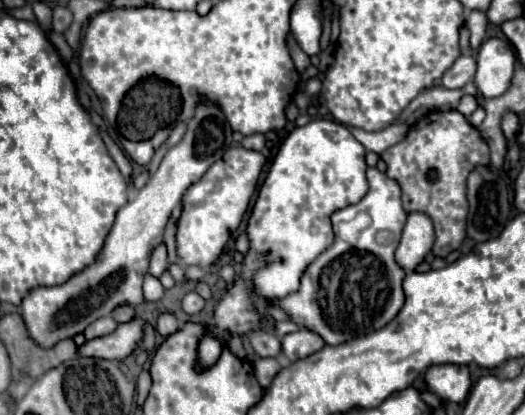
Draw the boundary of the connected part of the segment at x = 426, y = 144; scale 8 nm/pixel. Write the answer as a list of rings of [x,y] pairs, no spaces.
[[[430,111],[408,135],[388,147],[382,153],[384,163],[388,165],[386,175],[402,187],[402,205],[408,213],[422,211],[426,213],[436,229],[436,243],[432,253],[436,257],[446,257],[450,251],[458,249],[466,237],[466,177],[474,165],[490,163],[490,149],[466,117],[458,111]]]

